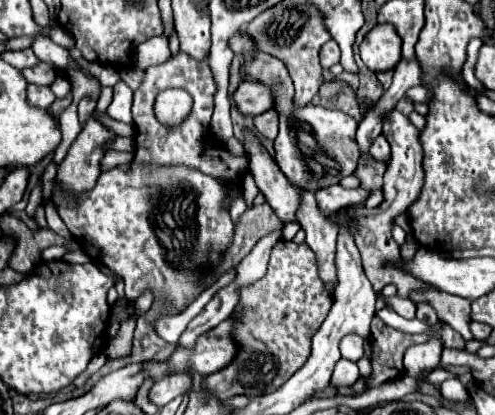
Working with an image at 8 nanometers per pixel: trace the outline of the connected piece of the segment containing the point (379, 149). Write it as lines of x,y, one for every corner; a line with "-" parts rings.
381,135
381,137
375,139
373,145
371,145
371,157
373,157
373,159
379,159
381,163
385,163
385,161
391,159
389,155
391,155
391,147
389,147
387,139

